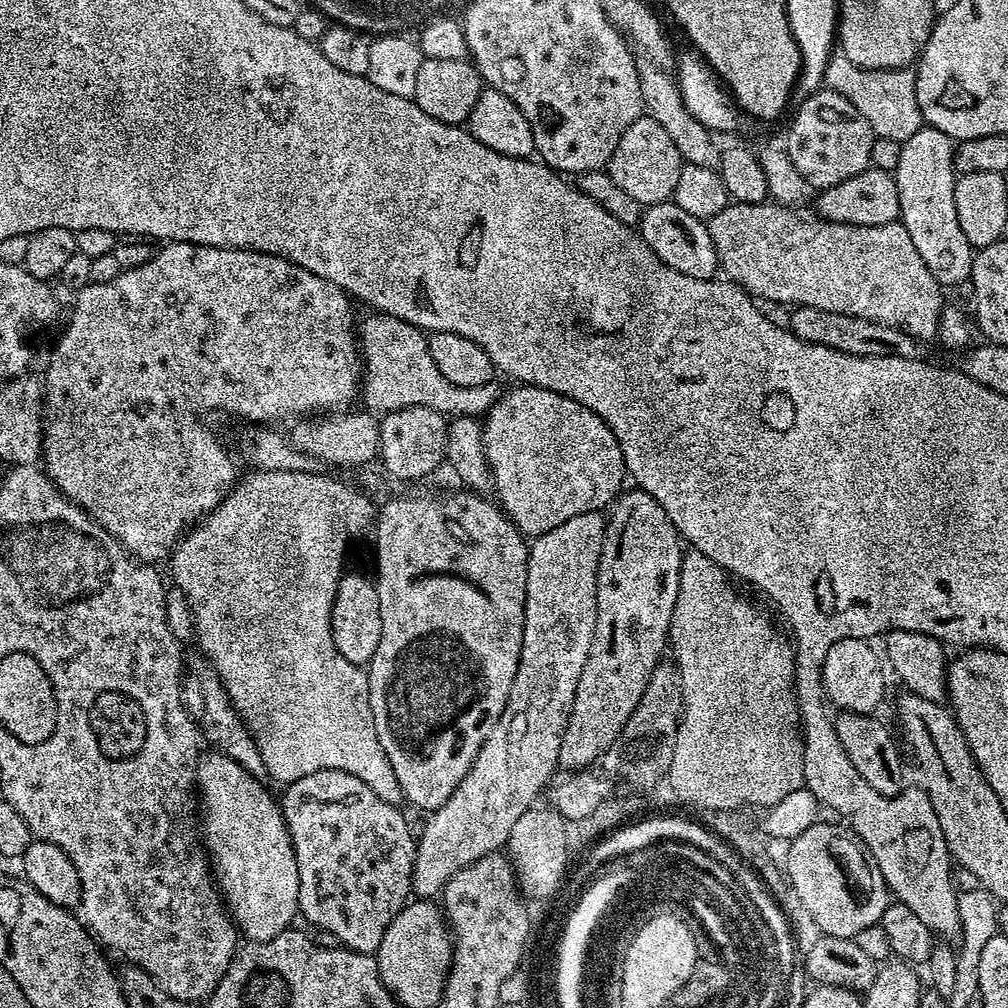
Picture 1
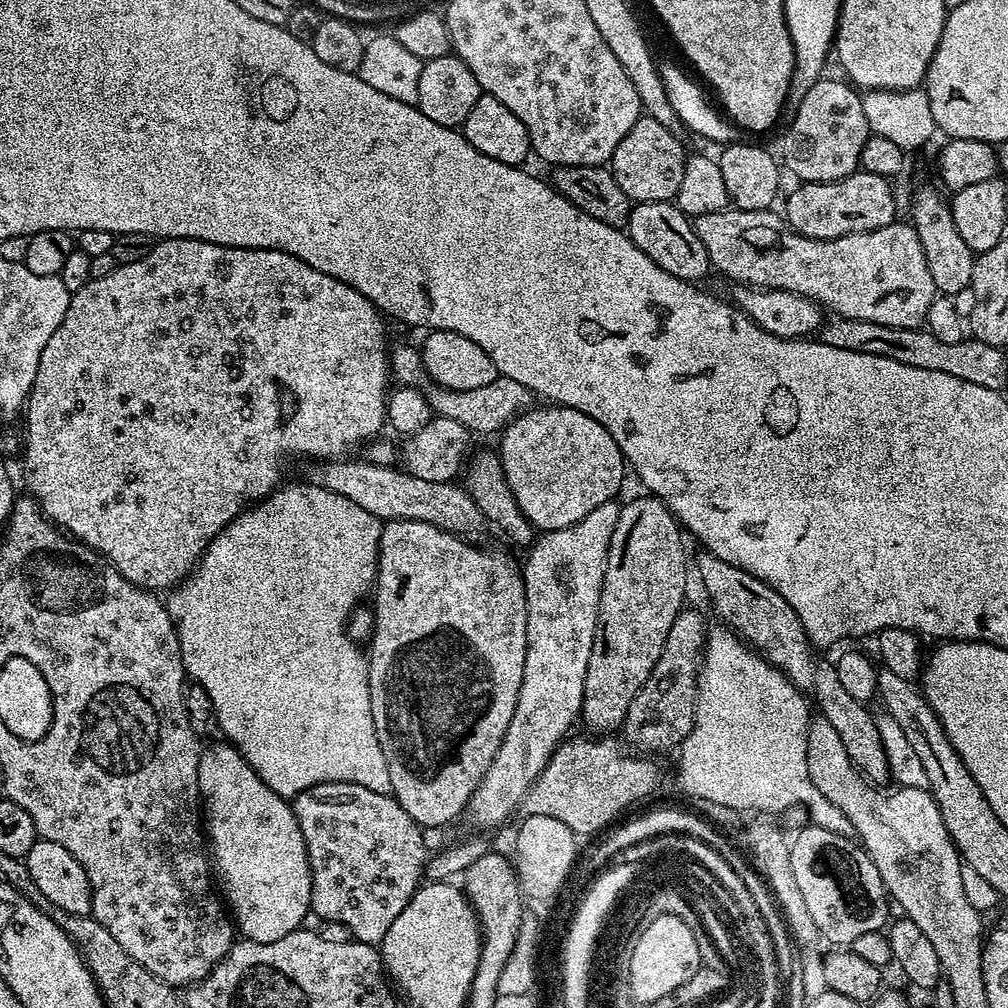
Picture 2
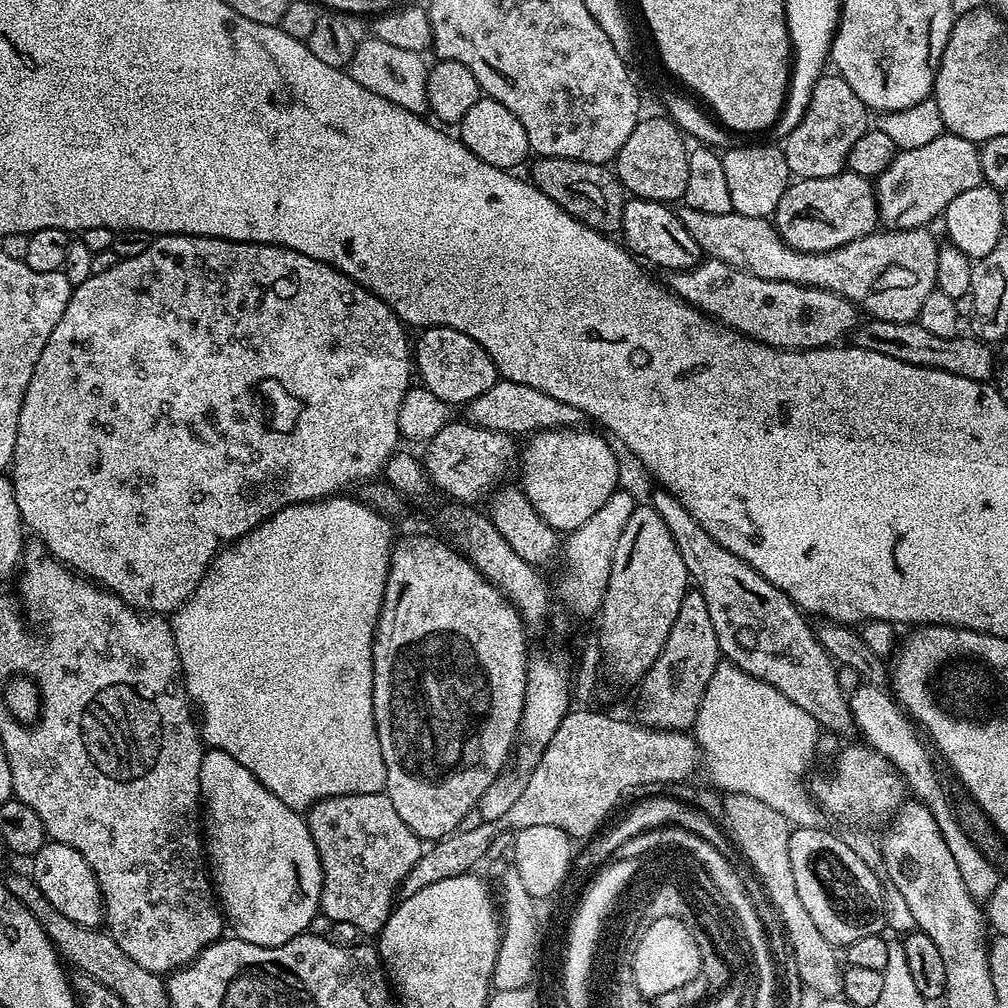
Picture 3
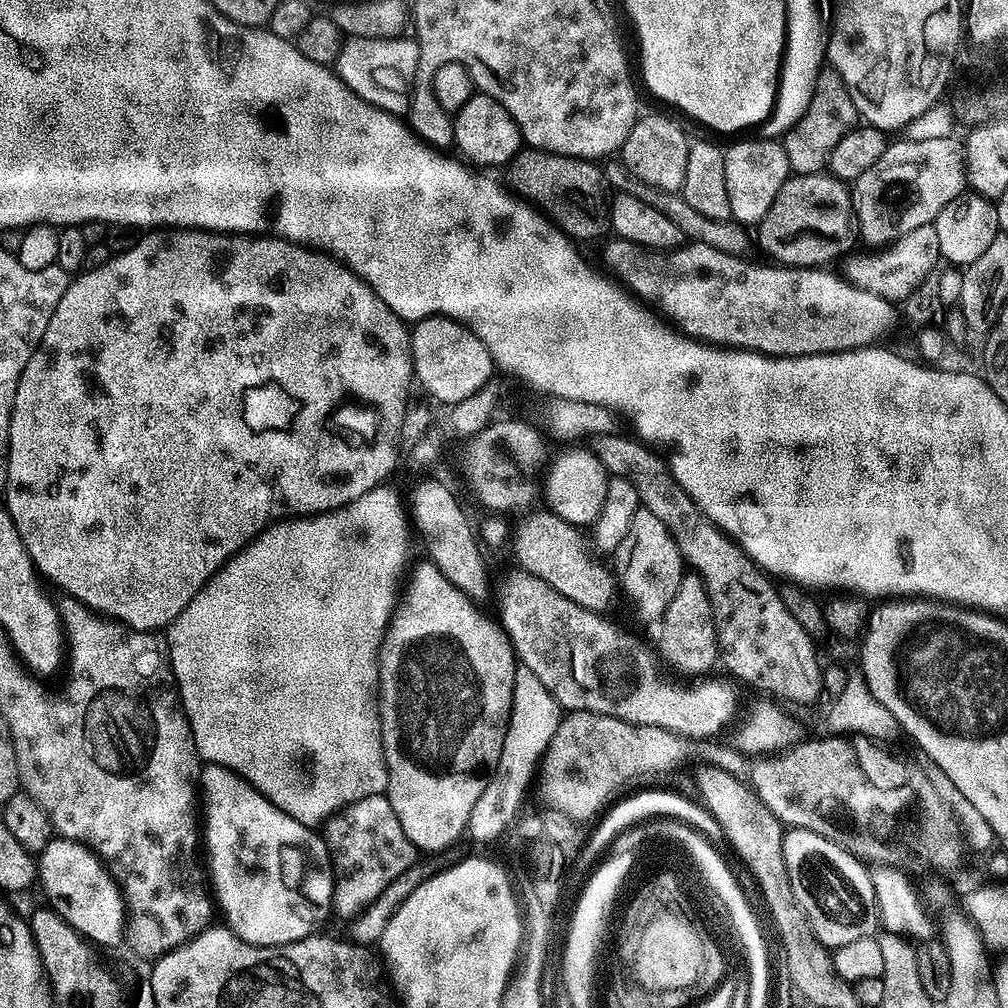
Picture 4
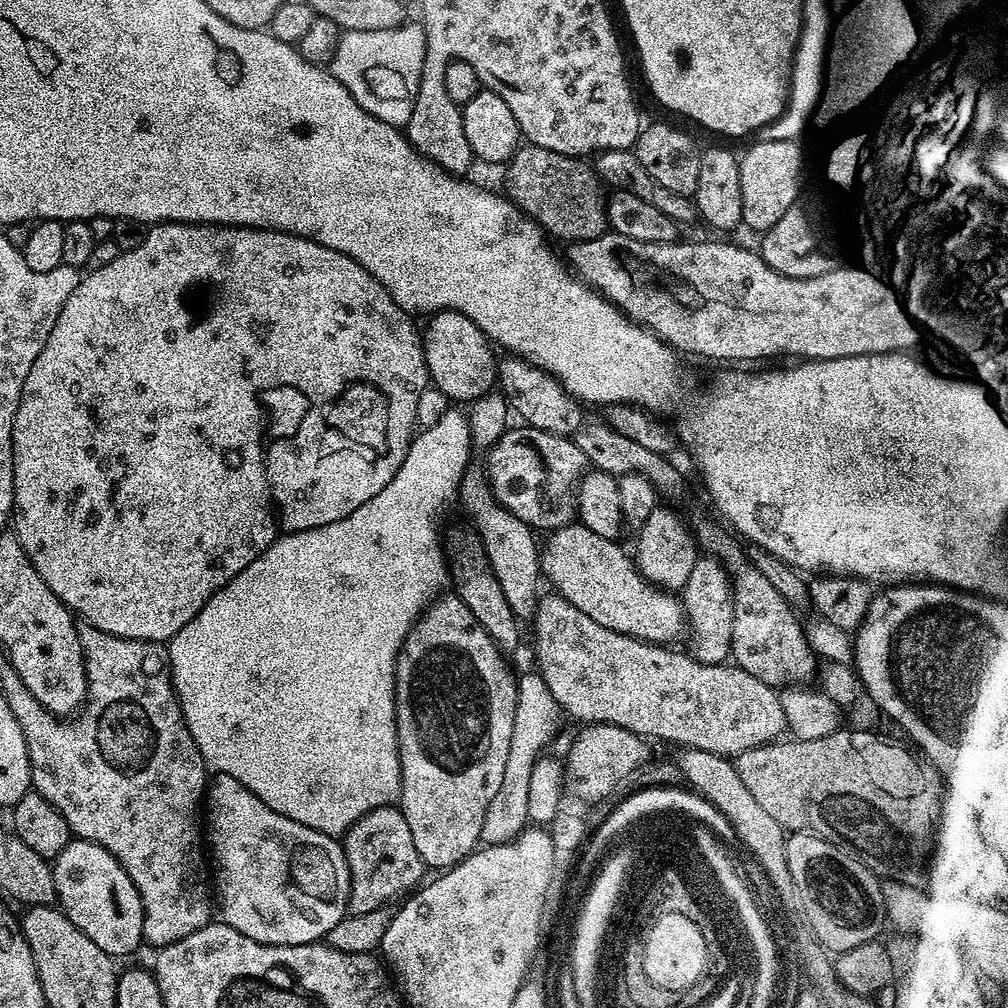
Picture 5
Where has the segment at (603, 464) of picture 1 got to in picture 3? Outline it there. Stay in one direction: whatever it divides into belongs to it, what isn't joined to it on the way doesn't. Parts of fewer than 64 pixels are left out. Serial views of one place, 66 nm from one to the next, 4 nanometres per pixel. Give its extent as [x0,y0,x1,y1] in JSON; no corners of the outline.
[518,427,620,534]

